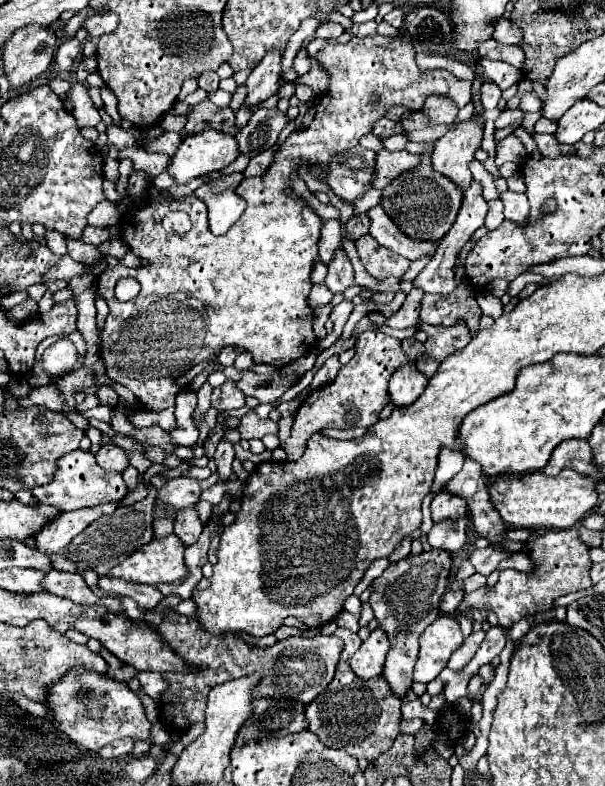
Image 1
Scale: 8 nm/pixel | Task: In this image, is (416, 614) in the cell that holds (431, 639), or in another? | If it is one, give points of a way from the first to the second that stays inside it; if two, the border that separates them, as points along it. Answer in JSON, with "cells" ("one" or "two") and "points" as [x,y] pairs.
{"cells":"two","points":[[413,682],[413,671],[418,661],[420,638],[424,630],[442,614]]}

